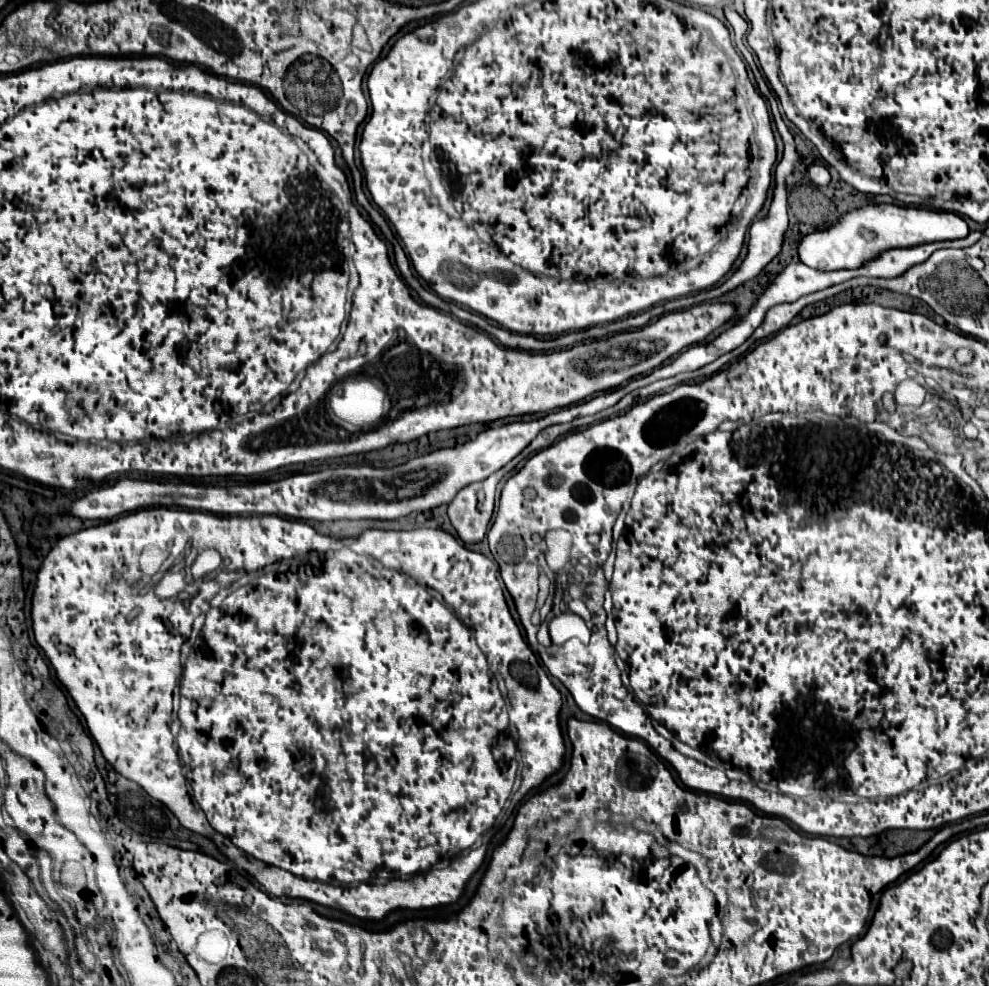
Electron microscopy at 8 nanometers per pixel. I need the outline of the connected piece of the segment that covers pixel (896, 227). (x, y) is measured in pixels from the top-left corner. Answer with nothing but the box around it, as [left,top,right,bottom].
[799,205,969,271]

